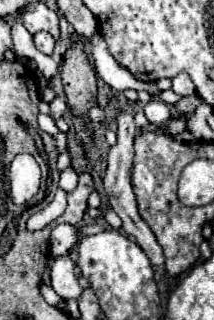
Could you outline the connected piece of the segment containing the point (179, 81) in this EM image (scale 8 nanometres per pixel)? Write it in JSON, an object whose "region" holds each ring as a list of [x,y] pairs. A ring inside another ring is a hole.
{"region":[[[180,72],[180,74],[176,74],[172,78],[172,90],[176,94],[180,94],[180,96],[190,96],[190,94],[196,92],[196,88],[192,86],[192,80],[190,80],[190,76],[186,72]]]}

